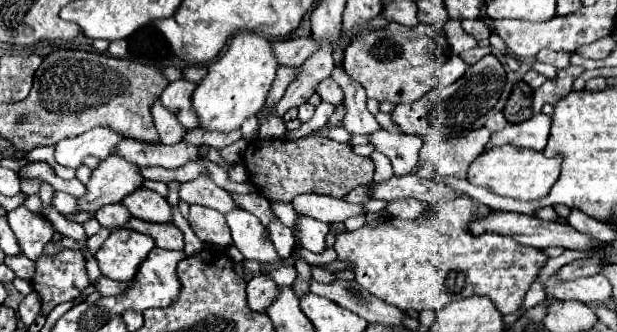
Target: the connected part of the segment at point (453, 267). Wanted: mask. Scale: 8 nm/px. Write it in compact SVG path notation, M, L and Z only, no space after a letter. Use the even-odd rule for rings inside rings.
M455 191L455 193L457 197L443 201L443 205L427 205L423 215L413 221L387 219L379 223L377 227L363 225L357 231L341 233L333 247L337 251L337 259L349 263L351 271L355 273L355 281L363 285L369 293L385 299L387 303L403 311L433 309L435 313L439 313L447 303L457 299L467 299L473 295L489 297L493 305L501 309L503 315L523 311L525 293L529 291L531 283L537 279L539 271L545 267L549 257L541 249L521 245L513 241L513 237L507 237L501 233L473 235L469 231L469 223L475 219L487 217L489 213L493 213L493 209L477 203L467 193L461 193L461 191Z

